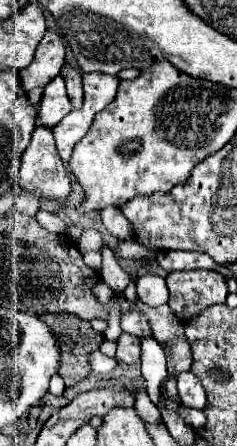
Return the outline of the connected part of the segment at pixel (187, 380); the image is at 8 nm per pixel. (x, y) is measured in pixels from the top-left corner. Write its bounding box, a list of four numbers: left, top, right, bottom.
[178,372,206,410]

